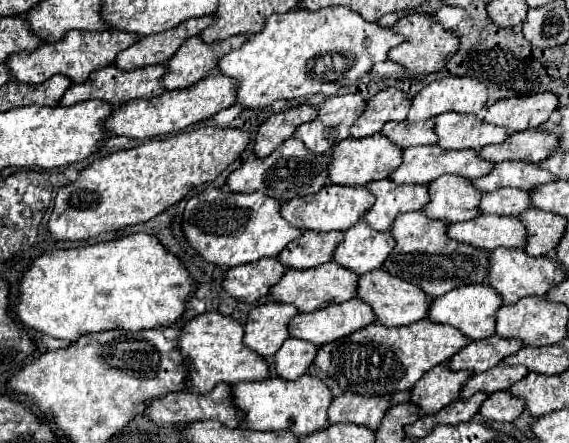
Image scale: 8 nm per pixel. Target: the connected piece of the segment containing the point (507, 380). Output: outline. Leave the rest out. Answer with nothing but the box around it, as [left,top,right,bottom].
[462,364,528,398]

